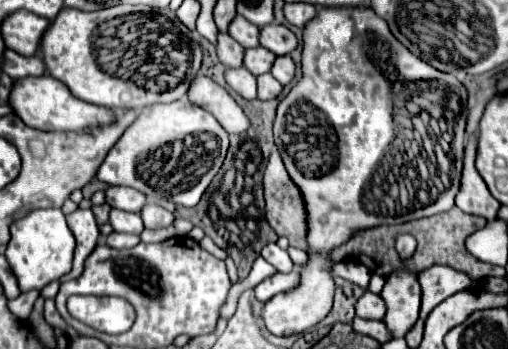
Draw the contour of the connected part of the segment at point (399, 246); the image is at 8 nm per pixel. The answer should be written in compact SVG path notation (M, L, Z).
M408 233L398 235L396 237L396 251L398 251L402 261L408 261L412 257L412 253L416 251L416 239L412 235L408 235Z

